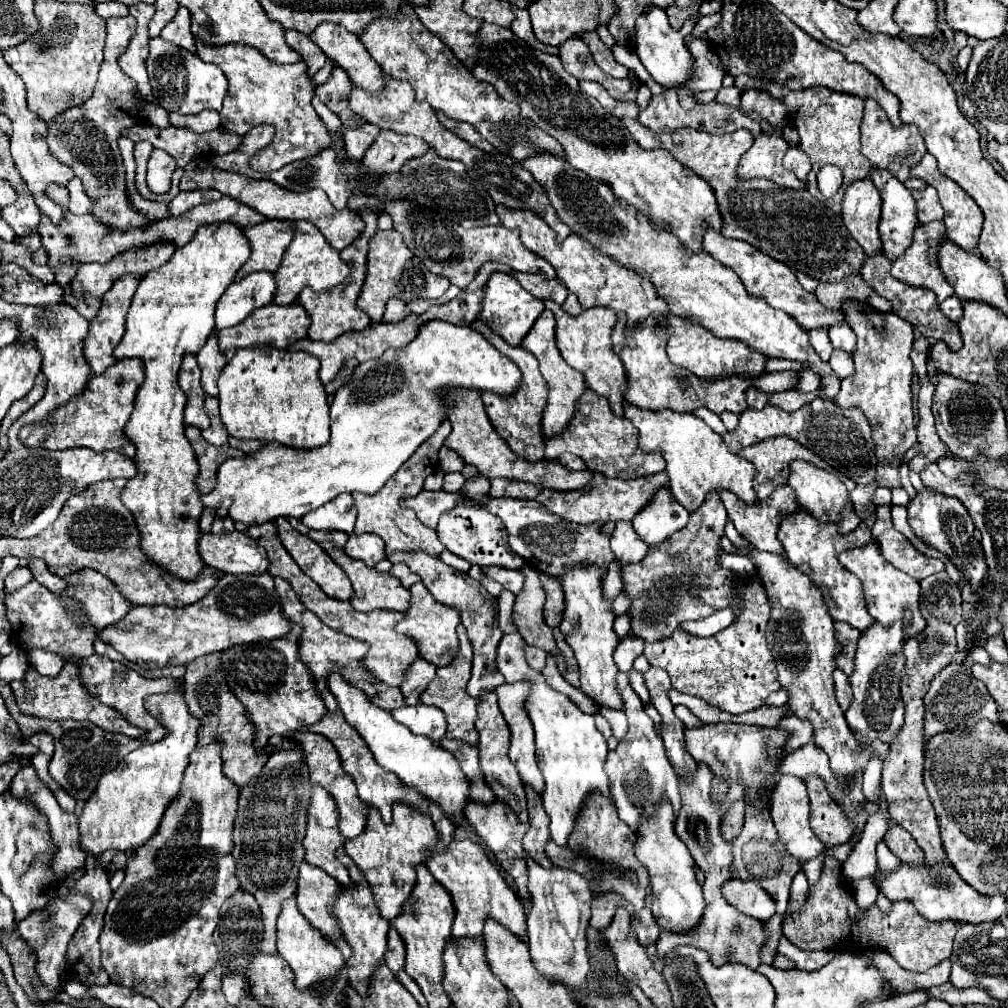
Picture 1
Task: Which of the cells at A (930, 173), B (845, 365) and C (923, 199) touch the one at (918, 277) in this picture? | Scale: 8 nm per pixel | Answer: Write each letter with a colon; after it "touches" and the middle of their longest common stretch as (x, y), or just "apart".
A: touches (945, 229)
B: apart
C: touches (930, 222)

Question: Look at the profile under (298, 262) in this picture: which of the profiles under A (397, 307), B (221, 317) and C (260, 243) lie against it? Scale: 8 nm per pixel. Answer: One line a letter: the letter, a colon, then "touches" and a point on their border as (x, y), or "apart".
A: apart
B: touches (276, 287)
C: touches (286, 246)

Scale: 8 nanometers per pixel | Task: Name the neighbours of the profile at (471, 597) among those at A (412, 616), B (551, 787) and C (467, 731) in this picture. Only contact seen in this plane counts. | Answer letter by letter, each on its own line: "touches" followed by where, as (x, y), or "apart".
A: touches (440, 602)
B: touches (495, 661)
C: touches (471, 661)

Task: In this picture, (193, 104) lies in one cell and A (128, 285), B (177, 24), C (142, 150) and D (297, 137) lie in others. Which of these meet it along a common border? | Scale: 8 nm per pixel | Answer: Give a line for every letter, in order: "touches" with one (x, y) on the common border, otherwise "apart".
A: apart
B: touches (177, 45)
C: apart
D: touches (222, 73)

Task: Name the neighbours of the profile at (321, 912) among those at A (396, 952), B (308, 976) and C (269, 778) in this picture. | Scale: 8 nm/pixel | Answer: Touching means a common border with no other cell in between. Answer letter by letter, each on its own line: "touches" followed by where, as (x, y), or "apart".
A: apart
B: touches (318, 929)
C: touches (296, 877)

